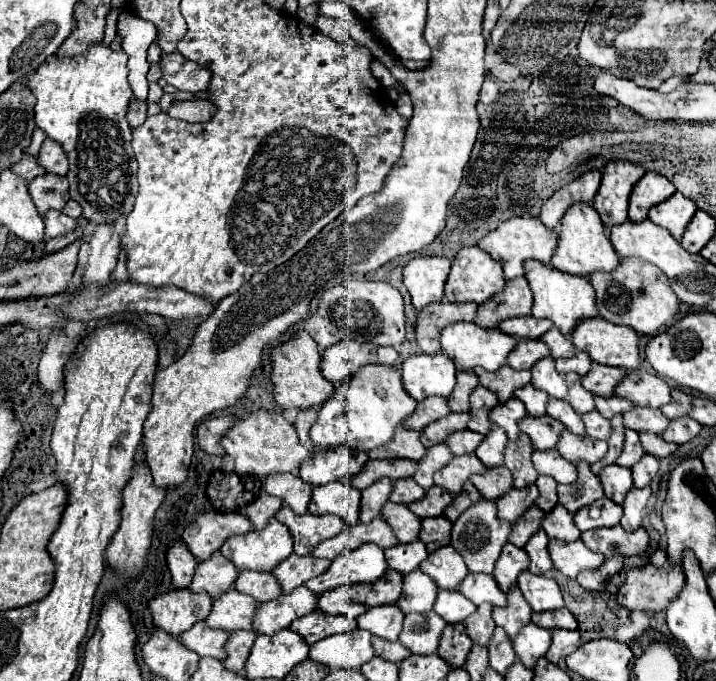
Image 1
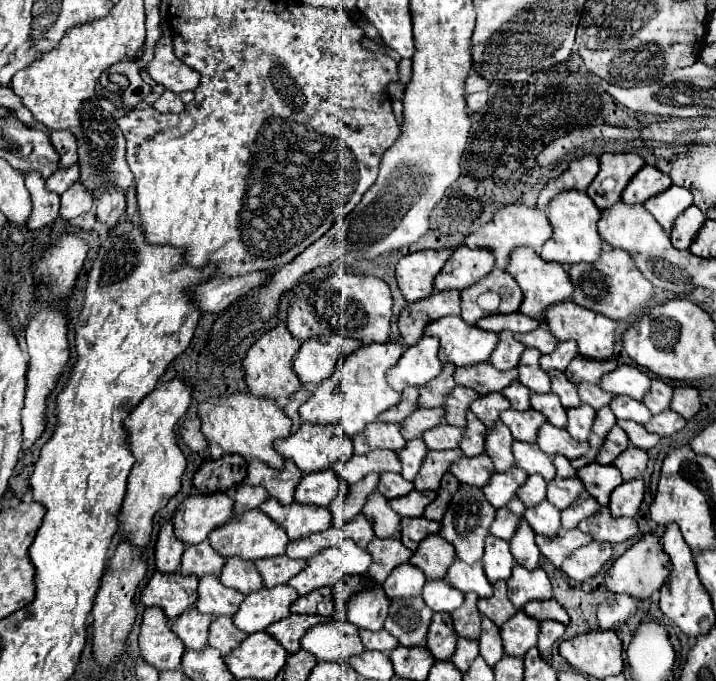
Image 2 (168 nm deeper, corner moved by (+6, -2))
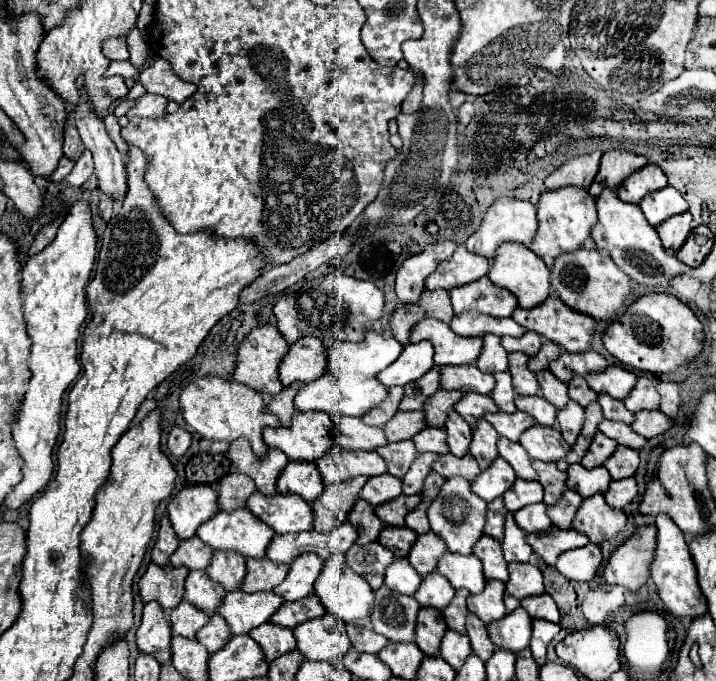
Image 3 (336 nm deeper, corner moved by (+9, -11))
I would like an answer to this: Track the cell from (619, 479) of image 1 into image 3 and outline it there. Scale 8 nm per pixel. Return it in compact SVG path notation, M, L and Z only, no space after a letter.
M571 464L567 476L569 476L567 488L579 492L583 498L589 498L593 494L603 494L611 482L611 476L603 466L587 470L581 464Z

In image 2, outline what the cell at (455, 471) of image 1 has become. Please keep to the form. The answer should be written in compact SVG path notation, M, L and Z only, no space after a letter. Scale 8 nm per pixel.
M462 449L452 451L428 451L428 459L424 459L420 475L414 479L416 491L438 491L442 477L450 471L450 465L464 457Z

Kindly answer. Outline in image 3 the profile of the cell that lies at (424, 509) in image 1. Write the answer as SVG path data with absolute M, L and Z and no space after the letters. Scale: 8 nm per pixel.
M419 494L413 496L397 496L381 506L375 506L375 514L385 526L405 526L405 516L417 506L417 500L421 500Z

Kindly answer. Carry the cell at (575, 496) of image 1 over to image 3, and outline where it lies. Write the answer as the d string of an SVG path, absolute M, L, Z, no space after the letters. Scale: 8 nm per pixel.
M533 460L533 468L537 472L537 480L545 488L543 502L547 506L555 504L561 498L561 492L565 490L565 472L561 472L555 466L555 462L541 462L541 460Z

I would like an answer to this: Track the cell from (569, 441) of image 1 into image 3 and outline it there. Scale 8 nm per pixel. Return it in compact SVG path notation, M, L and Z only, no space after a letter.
M533 424L529 432L523 432L519 444L527 450L531 458L551 460L551 462L565 458L571 448L569 444L565 444L561 432L557 432L551 426L541 426L541 424Z

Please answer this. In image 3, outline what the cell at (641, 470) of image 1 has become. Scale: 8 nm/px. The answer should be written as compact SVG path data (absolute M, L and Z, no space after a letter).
M617 446L613 456L609 456L603 466L609 470L613 480L623 480L623 478L629 478L635 474L635 470L639 466L639 454L637 454L637 450Z

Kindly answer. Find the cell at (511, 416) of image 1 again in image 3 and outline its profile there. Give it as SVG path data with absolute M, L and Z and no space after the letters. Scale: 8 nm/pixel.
M469 392L465 394L457 404L455 404L455 410L459 412L459 416L469 422L471 426L477 424L477 420L485 414L485 412L499 412L497 404L493 404L493 398L491 396L485 396L485 394L475 394L475 392Z

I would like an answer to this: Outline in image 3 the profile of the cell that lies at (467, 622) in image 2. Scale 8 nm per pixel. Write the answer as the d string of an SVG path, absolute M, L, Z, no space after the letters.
M465 588L457 590L455 592L455 598L449 602L449 606L443 610L443 616L445 616L445 622L451 630L457 630L461 634L465 634L465 616L467 616L467 606L465 606L465 600L467 600L469 592L465 592Z

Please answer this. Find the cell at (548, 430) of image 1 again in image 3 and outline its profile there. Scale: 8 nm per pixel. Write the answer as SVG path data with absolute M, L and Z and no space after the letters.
M487 412L483 418L499 432L499 436L509 438L511 442L517 442L519 436L535 424L535 420L525 412L513 412L513 414L507 414L507 412L491 414L491 412Z

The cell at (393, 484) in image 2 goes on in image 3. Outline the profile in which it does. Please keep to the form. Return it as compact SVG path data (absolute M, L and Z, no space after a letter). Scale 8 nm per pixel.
M385 472L385 474L369 478L365 488L359 492L359 498L369 500L369 504L373 504L373 506L379 506L387 500L401 496L401 494L403 494L401 480L397 476L391 476L389 472Z

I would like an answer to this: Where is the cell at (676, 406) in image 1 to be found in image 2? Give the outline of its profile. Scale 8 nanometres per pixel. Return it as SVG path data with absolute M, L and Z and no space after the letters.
M654 379L652 381L652 391L648 393L648 399L644 399L644 405L650 409L652 415L664 413L664 411L670 409L672 393L674 393L674 389L668 383L664 383L662 379Z

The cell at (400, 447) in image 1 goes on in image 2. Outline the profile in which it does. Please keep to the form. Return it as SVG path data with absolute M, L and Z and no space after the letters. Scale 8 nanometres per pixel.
M382 421L368 427L368 431L364 435L354 435L352 443L354 443L356 455L366 455L368 451L374 451L374 449L400 451L406 447L404 437L400 435L400 425L398 423L382 423Z

